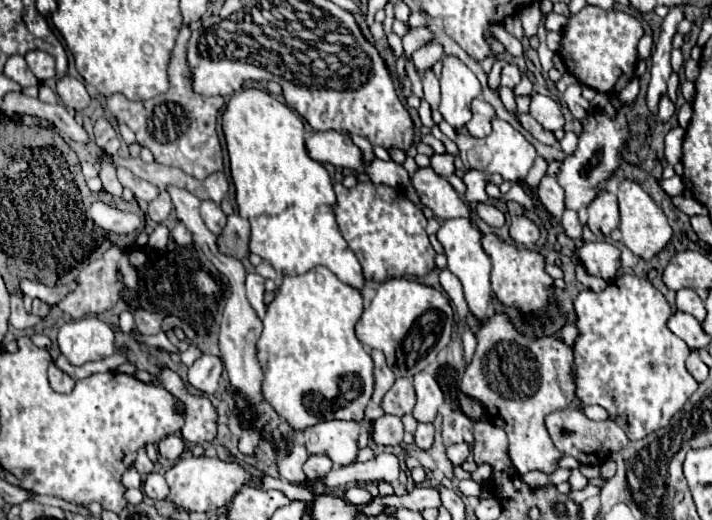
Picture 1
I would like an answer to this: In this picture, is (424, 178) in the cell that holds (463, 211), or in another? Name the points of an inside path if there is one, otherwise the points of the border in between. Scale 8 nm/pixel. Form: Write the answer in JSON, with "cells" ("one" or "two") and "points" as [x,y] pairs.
{"cells":"one","points":[[436,184]]}

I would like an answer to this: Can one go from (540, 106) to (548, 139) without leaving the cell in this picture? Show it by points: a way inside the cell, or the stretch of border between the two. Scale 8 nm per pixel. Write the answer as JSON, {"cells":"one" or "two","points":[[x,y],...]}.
{"cells":"two","points":[[528,114],[531,114],[533,116],[533,119],[535,119],[537,123],[540,123],[545,129],[548,129],[549,131],[553,132]]}

